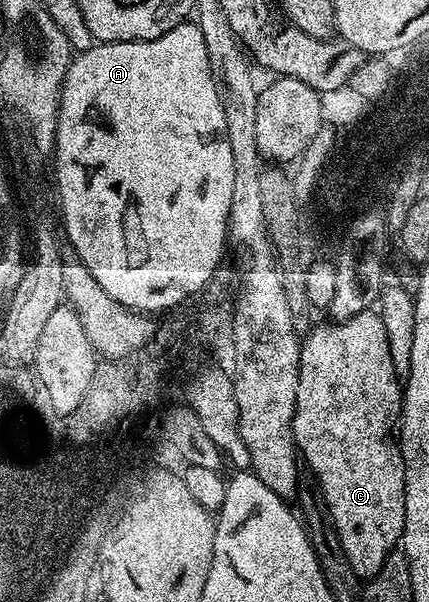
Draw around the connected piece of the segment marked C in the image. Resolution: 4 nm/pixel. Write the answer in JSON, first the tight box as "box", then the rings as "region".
{"box":[292,309,406,579],"region":[[[367,309],[358,315],[354,315],[354,319],[327,324],[310,330],[308,338],[305,336],[300,343],[300,370],[298,371],[296,410],[292,420],[292,438],[296,440],[296,447],[303,464],[305,461],[312,468],[312,473],[316,476],[317,483],[320,484],[318,493],[322,498],[326,516],[342,543],[342,551],[346,555],[346,559],[350,559],[350,567],[354,567],[357,577],[370,579],[380,570],[382,563],[386,563],[388,554],[401,544],[404,535],[404,516],[406,515],[404,460],[400,454],[400,442],[394,436],[394,430],[397,428],[402,408],[402,382],[394,371],[394,359],[390,359],[390,345],[386,339],[386,329],[382,327],[379,312]]]}

